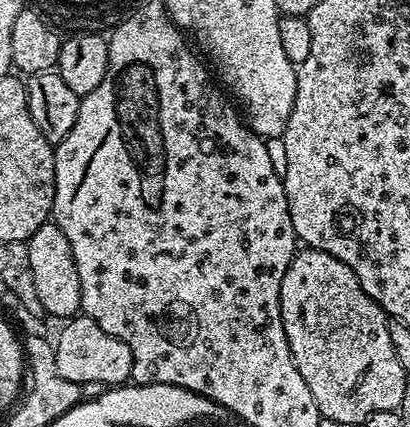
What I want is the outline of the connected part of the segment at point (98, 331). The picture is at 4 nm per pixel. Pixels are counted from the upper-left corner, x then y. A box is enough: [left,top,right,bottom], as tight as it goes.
[55,315,133,387]

